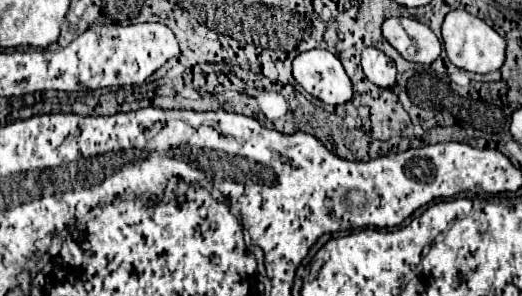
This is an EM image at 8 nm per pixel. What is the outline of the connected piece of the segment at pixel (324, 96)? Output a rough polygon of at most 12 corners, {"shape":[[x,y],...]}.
{"shape":[[327,49],[293,61],[295,81],[327,105],[353,99],[341,61]]}

